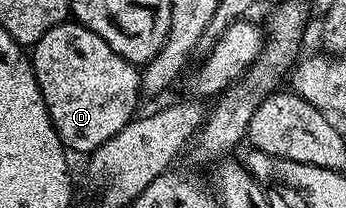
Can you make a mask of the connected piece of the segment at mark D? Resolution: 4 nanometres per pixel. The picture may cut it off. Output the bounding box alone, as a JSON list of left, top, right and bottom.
[32,21,140,153]

